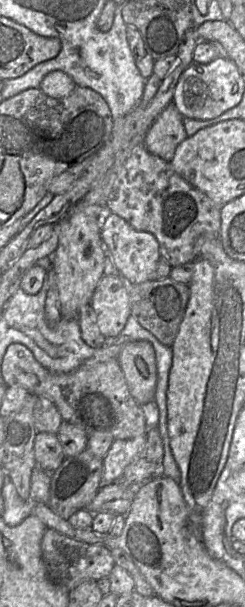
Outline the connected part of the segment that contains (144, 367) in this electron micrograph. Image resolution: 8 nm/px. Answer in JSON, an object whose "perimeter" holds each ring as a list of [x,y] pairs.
{"perimeter":[[[145,340],[126,344],[118,358],[128,389],[140,406],[155,401],[157,385],[156,354]]]}

